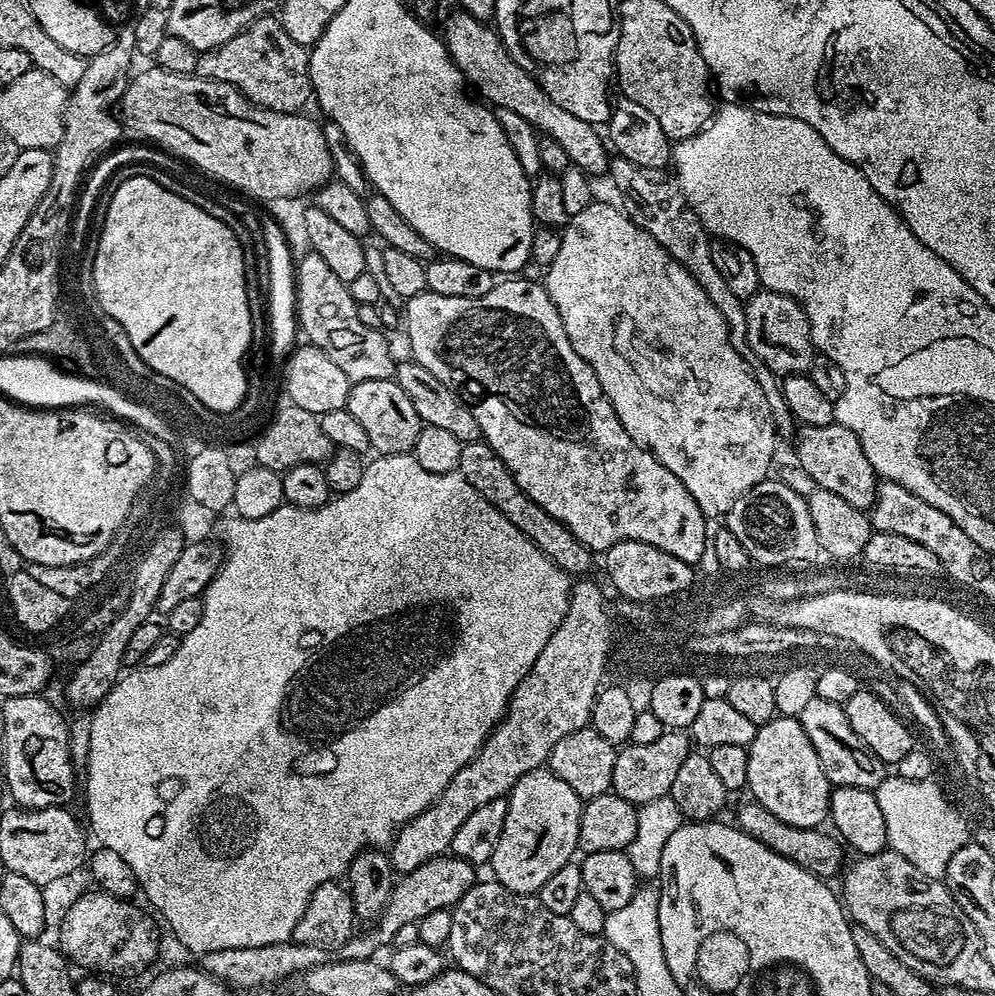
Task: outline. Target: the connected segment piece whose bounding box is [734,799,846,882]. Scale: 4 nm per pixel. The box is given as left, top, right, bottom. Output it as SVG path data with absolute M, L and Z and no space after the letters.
M749 799L747 803L737 810L735 827L750 834L750 838L762 842L762 846L774 850L774 854L782 854L782 858L802 866L802 870L819 876L825 882L831 881L831 876L841 875L842 865L846 860L846 848L831 831L828 833L820 828L790 826L790 822L782 822L777 816L770 814L770 810L766 810L766 806L762 806L757 800Z

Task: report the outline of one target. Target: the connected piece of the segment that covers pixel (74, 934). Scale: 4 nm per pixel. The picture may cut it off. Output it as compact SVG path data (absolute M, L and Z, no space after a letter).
M91 890L80 896L64 912L64 921L60 924L60 932L64 937L58 941L58 947L73 965L81 964L84 970L92 974L103 974L108 978L116 976L132 976L135 972L144 972L151 964L157 963L156 951L160 936L156 932L157 921L151 920L145 909L139 908L131 899L112 896L109 892Z

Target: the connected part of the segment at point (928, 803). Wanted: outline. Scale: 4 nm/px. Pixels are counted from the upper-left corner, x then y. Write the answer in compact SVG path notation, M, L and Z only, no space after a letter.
M892 774L875 788L882 818L886 818L888 848L902 854L922 874L935 880L941 879L954 854L964 844L969 843L970 833L966 822L950 803L949 797L940 793L940 788L932 780L910 782Z

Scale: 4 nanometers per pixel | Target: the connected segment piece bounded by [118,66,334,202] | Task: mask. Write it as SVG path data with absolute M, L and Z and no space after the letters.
M155 66L138 72L129 79L124 99L118 105L123 123L127 127L129 124L138 135L145 136L145 141L175 154L181 161L189 160L202 171L209 172L214 179L245 188L250 195L267 202L275 202L279 196L307 197L307 192L308 195L315 193L317 188L333 179L332 155L330 146L326 146L323 127L304 116L308 114L273 112L271 108L249 104L234 86L207 80L199 74L170 74L170 70Z

